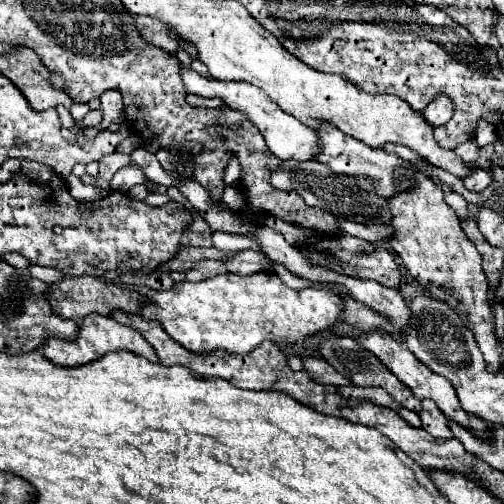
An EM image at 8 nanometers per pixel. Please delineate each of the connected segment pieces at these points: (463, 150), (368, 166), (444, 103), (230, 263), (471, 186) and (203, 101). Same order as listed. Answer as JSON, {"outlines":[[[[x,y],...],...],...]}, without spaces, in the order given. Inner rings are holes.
{"outlines":[[[[469,140],[465,144],[461,144],[457,150],[455,150],[469,166],[475,166],[475,158],[477,158],[477,152],[479,152],[479,146],[475,140]]],[[[323,124],[321,130],[317,130],[317,134],[323,144],[325,164],[329,168],[333,168],[333,172],[355,176],[355,180],[361,188],[377,188],[377,192],[381,192],[381,196],[389,196],[389,198],[411,188],[411,182],[407,180],[407,176],[411,172],[417,172],[413,162],[403,160],[397,154],[385,152],[385,150],[373,150],[352,136],[345,136],[339,128],[333,128],[329,124]],[[397,170],[405,178],[403,182],[397,182]]],[[[437,96],[423,112],[421,116],[433,126],[443,126],[451,120],[451,114],[453,114],[453,102],[447,98],[447,96]]],[[[241,250],[233,258],[223,260],[223,266],[231,274],[249,276],[249,274],[255,274],[255,272],[269,270],[265,258],[267,258],[265,254],[259,254],[259,252],[253,252],[253,250]]],[[[477,168],[477,170],[473,170],[471,176],[467,176],[467,178],[463,180],[463,184],[465,184],[465,188],[471,190],[471,192],[483,192],[483,190],[491,184],[491,174]]],[[[187,94],[187,102],[195,108],[219,108],[223,104],[221,98],[203,98],[203,96],[195,96],[195,94]]]]}

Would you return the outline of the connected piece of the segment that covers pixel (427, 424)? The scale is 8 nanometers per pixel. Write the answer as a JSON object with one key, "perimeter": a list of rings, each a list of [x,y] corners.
{"perimeter":[[[423,400],[423,410],[419,412],[419,418],[423,422],[423,428],[437,440],[449,440],[453,438],[453,432],[449,428],[449,420],[441,416],[439,408],[431,400]]]}

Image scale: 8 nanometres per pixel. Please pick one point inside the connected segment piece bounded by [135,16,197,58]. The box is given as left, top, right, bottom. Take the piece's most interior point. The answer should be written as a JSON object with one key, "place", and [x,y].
{"place":[158,33]}

